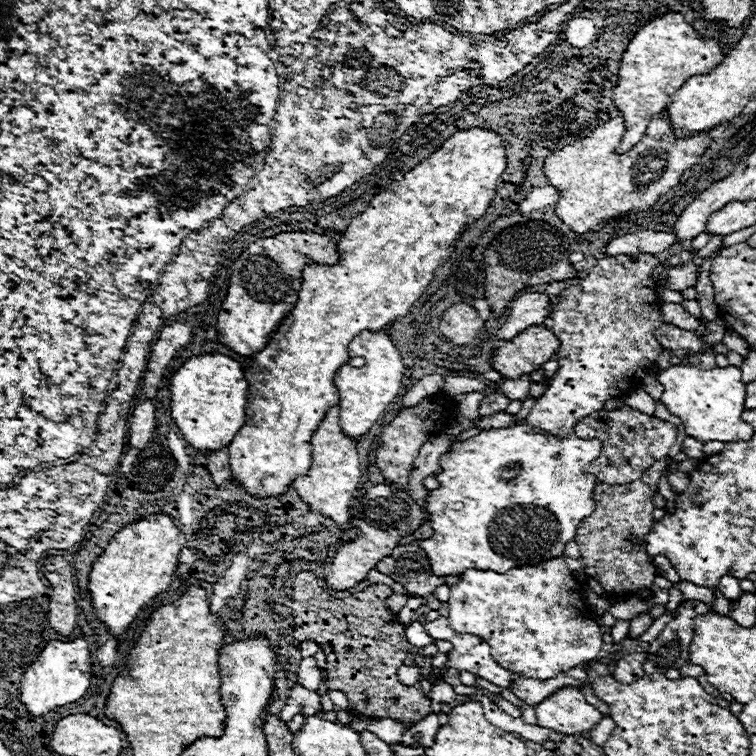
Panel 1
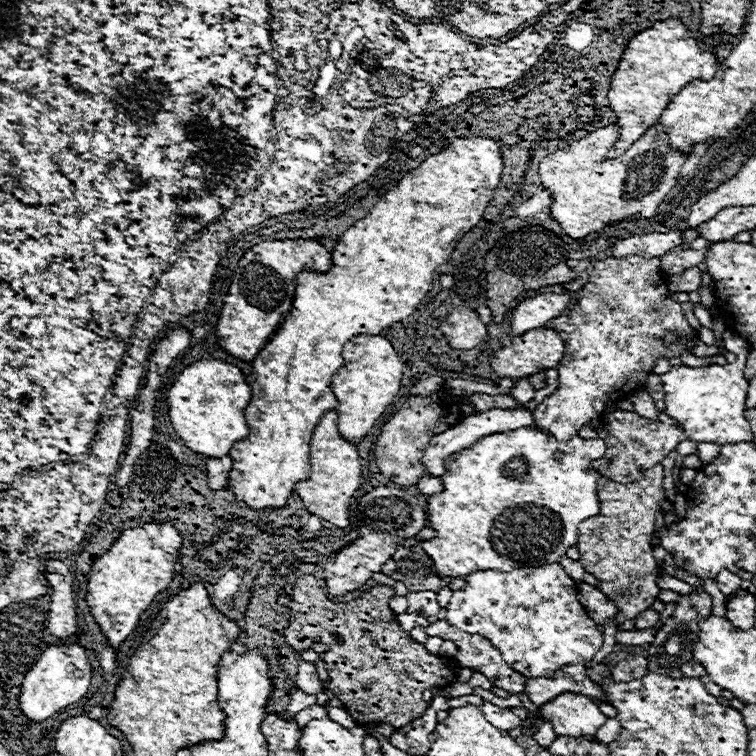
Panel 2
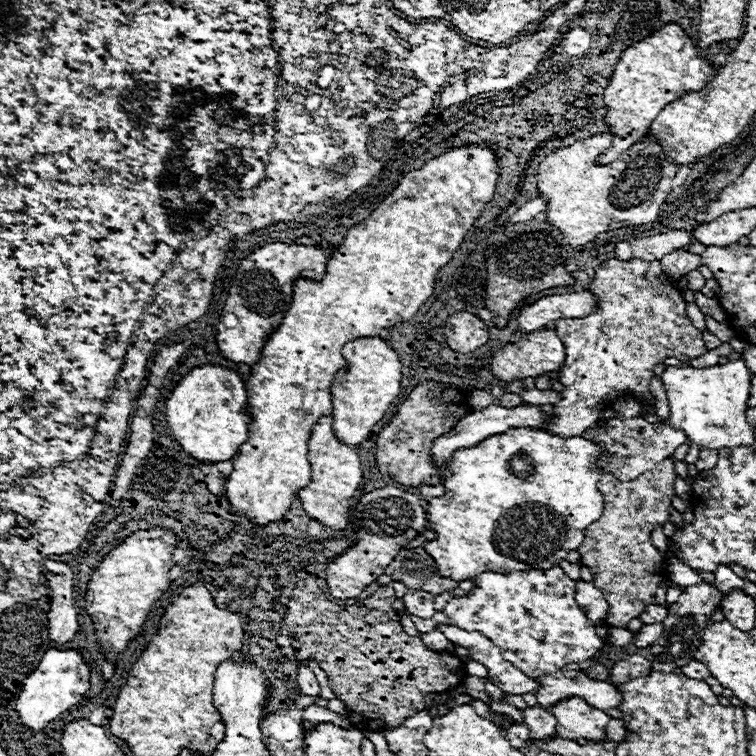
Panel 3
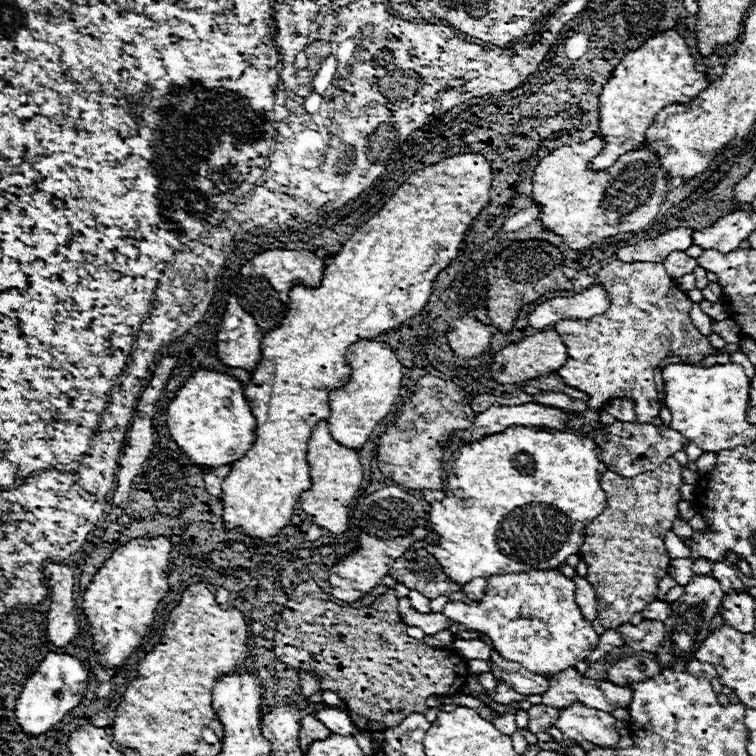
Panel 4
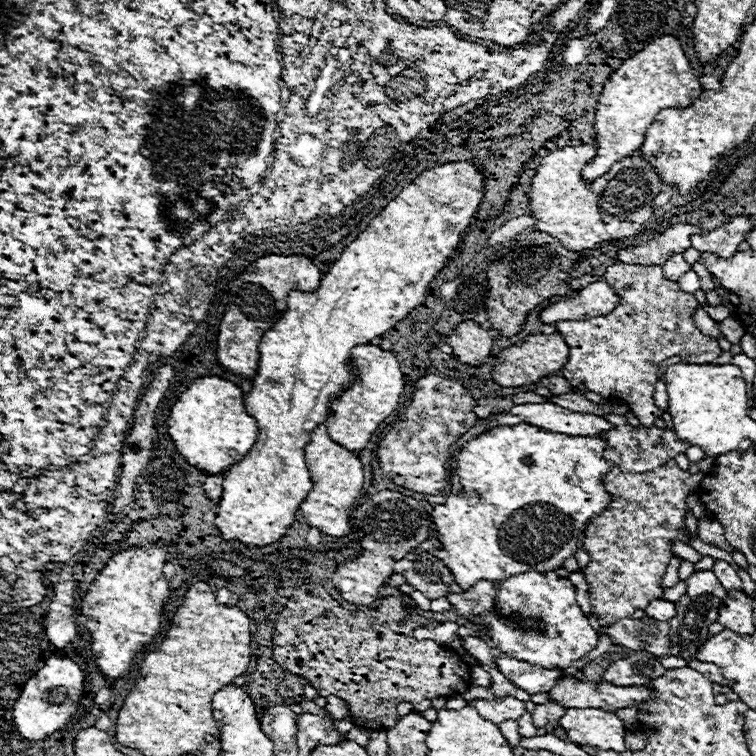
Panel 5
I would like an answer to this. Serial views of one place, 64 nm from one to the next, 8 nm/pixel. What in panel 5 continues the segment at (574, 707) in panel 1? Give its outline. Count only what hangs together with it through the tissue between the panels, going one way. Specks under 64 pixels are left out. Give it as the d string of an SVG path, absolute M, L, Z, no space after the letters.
M568 708L558 724L568 732L568 740L576 744L590 744L598 750L628 750L624 744L626 726L616 712L600 708Z

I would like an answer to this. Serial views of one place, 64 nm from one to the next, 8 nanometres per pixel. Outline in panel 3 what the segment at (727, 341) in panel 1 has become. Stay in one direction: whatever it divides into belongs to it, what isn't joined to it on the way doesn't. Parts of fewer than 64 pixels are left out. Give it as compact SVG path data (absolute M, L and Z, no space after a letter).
M736 337L730 339L728 343L733 351L741 356L736 362L710 368L666 366L662 374L662 384L670 402L668 424L676 430L682 430L688 442L712 450L748 446L754 442L754 430L748 426L744 416L750 392L750 372L743 359L746 344Z

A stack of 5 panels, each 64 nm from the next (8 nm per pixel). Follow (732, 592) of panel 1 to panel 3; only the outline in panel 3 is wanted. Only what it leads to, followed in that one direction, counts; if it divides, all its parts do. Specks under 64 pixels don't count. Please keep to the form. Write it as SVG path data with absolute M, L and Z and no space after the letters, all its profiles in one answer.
M720 564L716 570L714 570L714 582L716 586L726 594L726 592L732 592L734 588L742 588L744 586L744 580L730 568L730 566L724 566Z

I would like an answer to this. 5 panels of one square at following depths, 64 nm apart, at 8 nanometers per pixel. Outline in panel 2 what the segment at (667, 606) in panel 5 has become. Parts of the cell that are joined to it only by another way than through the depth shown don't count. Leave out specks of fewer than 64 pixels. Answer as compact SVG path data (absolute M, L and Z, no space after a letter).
M648 608L646 612L640 612L634 620L636 620L636 630L646 630L646 628L652 628L654 624L658 624L658 620L660 620L660 612Z

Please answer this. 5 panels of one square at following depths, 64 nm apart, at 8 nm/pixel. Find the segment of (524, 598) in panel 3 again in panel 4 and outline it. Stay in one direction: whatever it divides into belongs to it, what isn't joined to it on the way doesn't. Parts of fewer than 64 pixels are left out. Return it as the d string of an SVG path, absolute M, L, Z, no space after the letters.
M532 570L488 578L488 592L482 604L448 602L442 614L460 622L466 630L484 634L492 640L498 654L506 660L526 664L534 672L562 672L582 662L598 646L598 634L574 600L572 580L558 570Z

